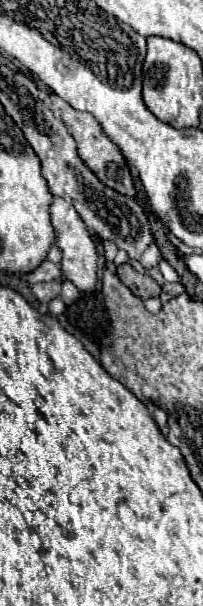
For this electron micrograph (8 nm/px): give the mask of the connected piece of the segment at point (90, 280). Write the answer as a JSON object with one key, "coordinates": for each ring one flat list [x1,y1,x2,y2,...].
{"coordinates":[[54,196,52,204,50,204,50,222,54,228,54,246,62,252,62,274,64,280,70,280,78,290,94,290,96,284,96,244,92,242,84,222,80,220,80,216,76,214,76,210,72,208,72,204,68,204,66,200]]}

